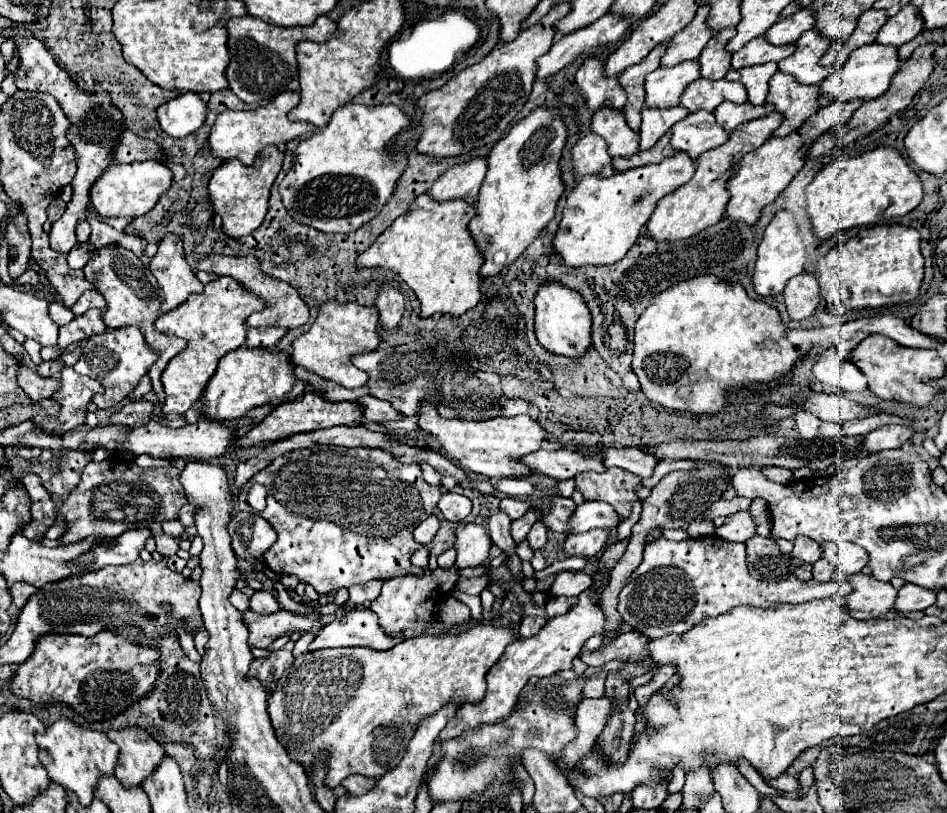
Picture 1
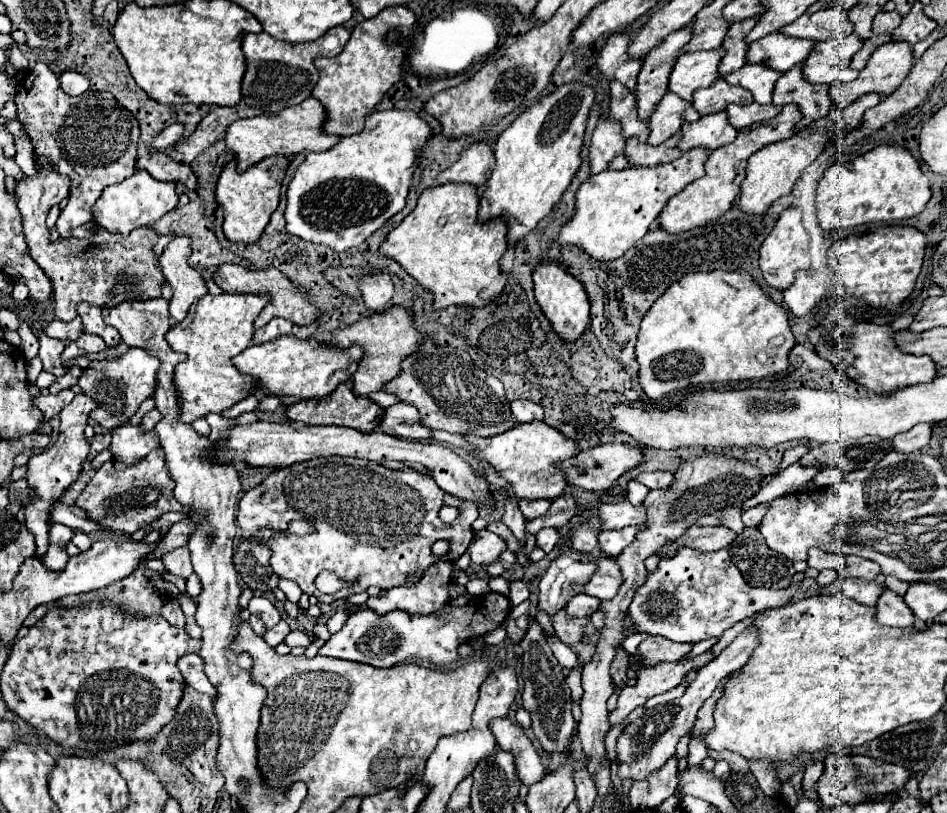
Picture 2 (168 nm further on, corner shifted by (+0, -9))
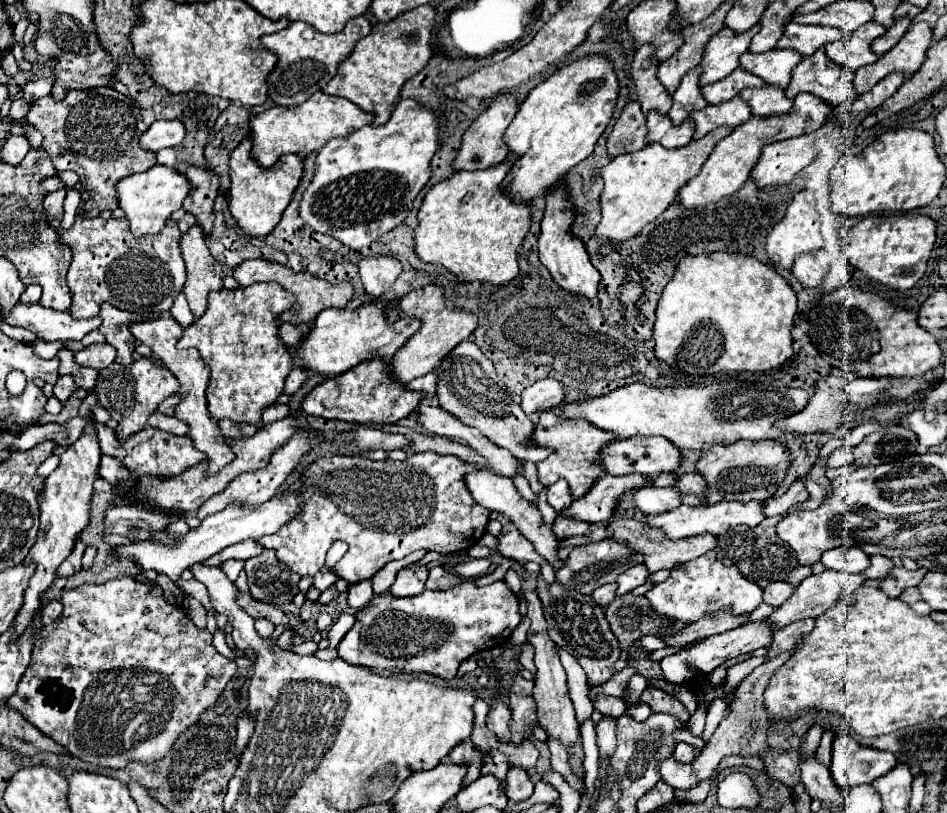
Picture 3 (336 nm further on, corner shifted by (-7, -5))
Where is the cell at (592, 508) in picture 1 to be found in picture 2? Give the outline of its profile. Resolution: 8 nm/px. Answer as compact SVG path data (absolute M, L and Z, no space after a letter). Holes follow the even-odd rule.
M628 501L622 503L610 503L610 505L600 505L598 517L602 521L602 529L620 529L628 525L642 525L646 521L646 509L644 505L632 507Z

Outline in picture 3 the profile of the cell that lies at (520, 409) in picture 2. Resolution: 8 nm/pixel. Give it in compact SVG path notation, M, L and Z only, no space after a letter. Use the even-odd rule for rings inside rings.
M541 379L535 381L531 387L527 387L521 393L521 407L527 415L533 415L537 411L549 411L557 405L561 405L565 399L565 389L557 379Z

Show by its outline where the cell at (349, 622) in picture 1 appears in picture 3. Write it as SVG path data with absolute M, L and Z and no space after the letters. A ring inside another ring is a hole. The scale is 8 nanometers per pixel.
M465 579L447 591L423 591L415 597L395 597L391 593L375 595L369 605L357 611L355 625L339 643L339 657L353 665L363 665L391 673L431 673L445 681L457 675L461 661L491 647L501 647L509 641L513 629L521 623L517 609L519 601L505 581L495 581L489 587L479 587L475 579Z

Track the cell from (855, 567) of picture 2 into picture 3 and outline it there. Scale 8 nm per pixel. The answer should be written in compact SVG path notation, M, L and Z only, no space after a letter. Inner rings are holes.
M873 555L871 557L871 567L867 571L863 571L869 579L883 579L887 575L891 575L891 571L895 569L893 561L887 559L887 557L881 557L881 555Z

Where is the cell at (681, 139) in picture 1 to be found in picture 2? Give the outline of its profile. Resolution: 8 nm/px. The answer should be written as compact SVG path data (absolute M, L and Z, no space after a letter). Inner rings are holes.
M714 113L700 117L694 123L684 123L682 139L678 141L680 151L690 151L694 147L704 147L706 151L714 151L722 145L728 145L736 139L736 129L728 125L726 113Z

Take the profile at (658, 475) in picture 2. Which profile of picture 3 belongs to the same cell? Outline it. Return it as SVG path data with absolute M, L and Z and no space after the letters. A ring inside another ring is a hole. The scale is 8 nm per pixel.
M689 473L689 475L681 475L677 479L677 489L683 495L683 503L691 505L691 507L699 507L699 505L707 505L705 503L705 489L707 489L707 481L699 475L699 473Z

